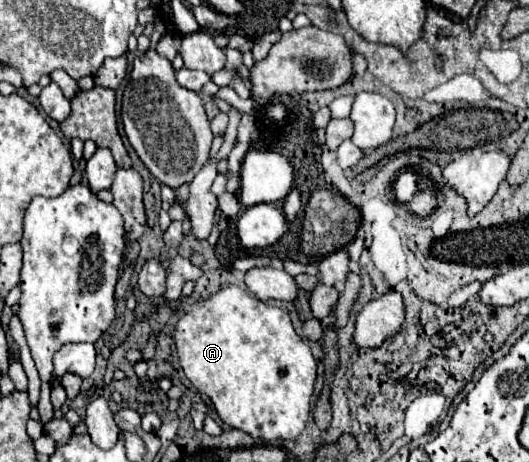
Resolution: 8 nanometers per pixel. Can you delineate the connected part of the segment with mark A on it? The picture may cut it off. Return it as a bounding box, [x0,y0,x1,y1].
[177,287,317,441]

